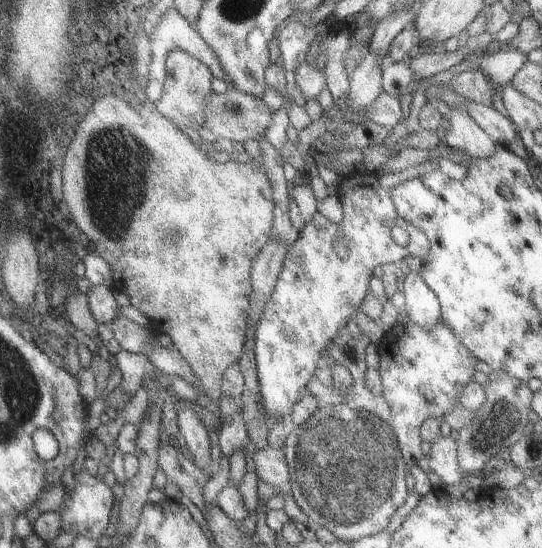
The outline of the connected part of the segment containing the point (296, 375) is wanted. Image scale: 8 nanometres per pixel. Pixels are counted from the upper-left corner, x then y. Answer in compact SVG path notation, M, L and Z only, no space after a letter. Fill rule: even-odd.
M431 156L430 159L401 170L398 174L366 174L360 170L351 170L340 177L337 185L338 199L343 209L342 220L335 224L326 219L318 211L305 223L299 232L297 239L287 246L280 272L276 282L259 314L253 332L253 353L256 363L258 379L258 392L261 405L266 414L280 415L286 422L289 412L298 398L305 392L306 384L314 379L313 372L317 368L318 360L323 356L327 344L338 334L343 332L348 319L353 318L359 310L363 296L367 294L367 284L373 268L380 264L388 269L398 261L407 257L419 256L424 258L429 249L427 236L418 228L402 220L394 211L390 202L389 192L401 182L408 179L438 171L448 178L460 180L466 176L467 167L462 163L454 163L440 156ZM392 226L400 226L406 231L408 242L400 246L389 236ZM338 238L344 238L348 245L346 258L338 258L334 252L334 242Z

